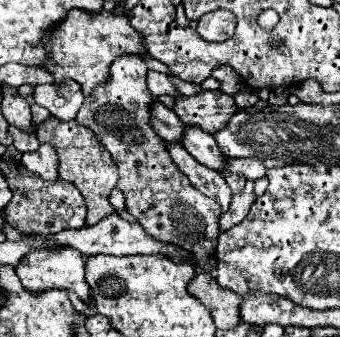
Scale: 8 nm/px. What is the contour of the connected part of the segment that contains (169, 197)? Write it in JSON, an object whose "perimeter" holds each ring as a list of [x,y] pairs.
{"perimeter":[[[120,55],[110,67],[108,83],[100,83],[92,95],[88,95],[76,115],[76,123],[88,127],[94,131],[100,145],[110,151],[112,161],[118,169],[118,189],[126,195],[126,209],[130,215],[138,219],[138,223],[146,229],[148,235],[152,235],[158,241],[168,241],[174,245],[180,245],[192,253],[196,253],[198,261],[204,261],[210,253],[216,251],[216,239],[218,239],[218,217],[222,215],[220,205],[216,199],[208,199],[204,193],[197,191],[187,178],[168,157],[166,149],[162,145],[162,139],[152,131],[148,125],[148,107],[152,103],[152,95],[148,95],[146,89],[146,63],[138,55]]]}

